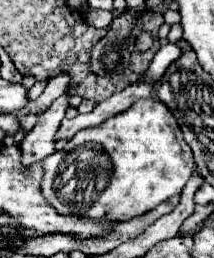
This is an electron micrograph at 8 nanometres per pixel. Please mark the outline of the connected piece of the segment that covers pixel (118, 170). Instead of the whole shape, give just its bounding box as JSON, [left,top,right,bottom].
[41,96,195,222]

